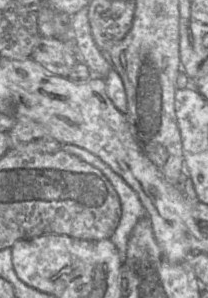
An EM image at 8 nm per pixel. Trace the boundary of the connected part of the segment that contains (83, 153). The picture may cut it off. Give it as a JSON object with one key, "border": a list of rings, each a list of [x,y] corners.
{"border":[[[63,144],[61,149],[100,170],[119,195],[121,218],[116,230],[109,239],[116,246],[120,261],[124,265],[130,234],[137,222],[146,216],[146,210],[141,204],[138,195],[121,176],[93,153],[73,144]]]}

